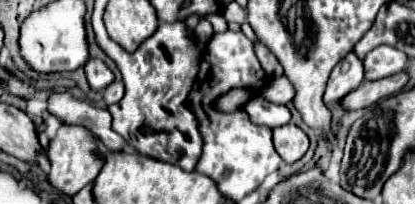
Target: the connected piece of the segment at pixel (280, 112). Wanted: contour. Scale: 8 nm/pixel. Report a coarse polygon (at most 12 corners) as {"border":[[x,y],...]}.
{"border":[[253,97],[245,113],[271,129],[289,123],[285,105]]}

